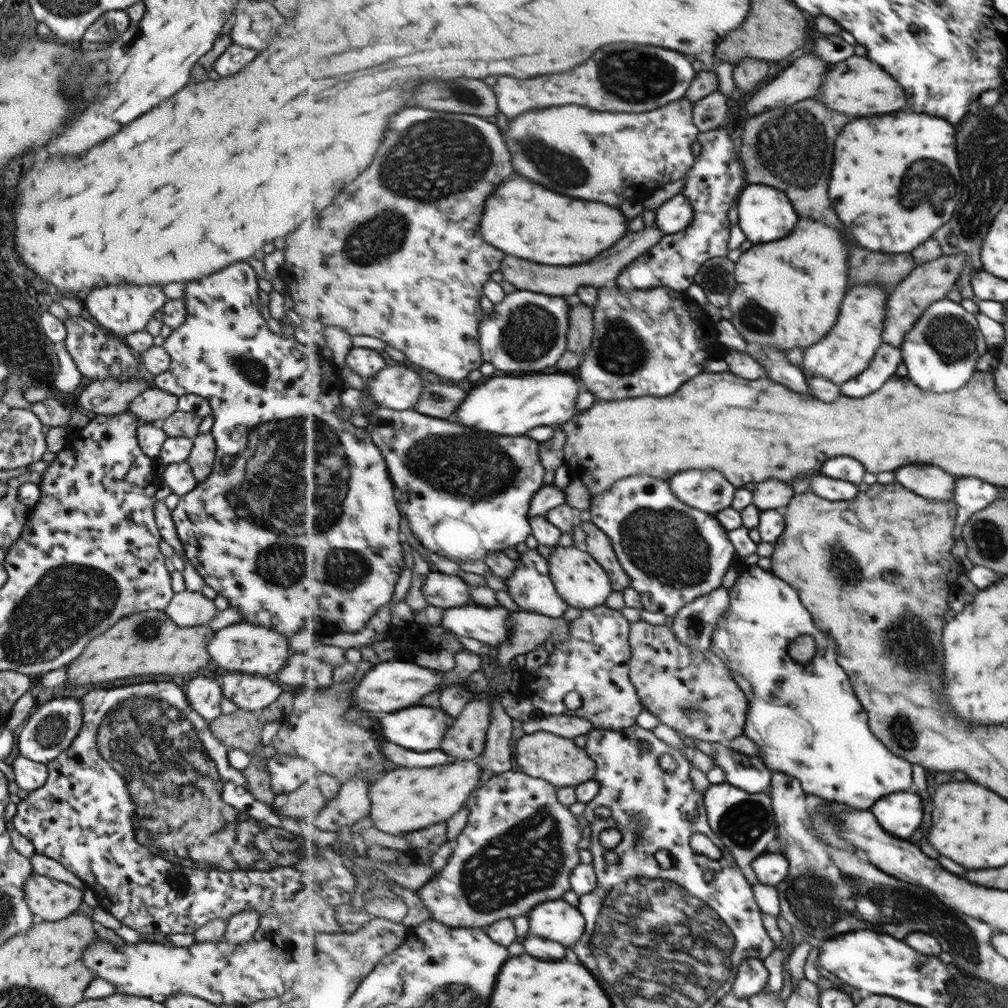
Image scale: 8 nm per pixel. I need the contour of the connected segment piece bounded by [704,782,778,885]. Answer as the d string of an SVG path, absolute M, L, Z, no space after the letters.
M723 782L711 784L705 790L704 801L708 810L708 821L715 834L721 837L725 846L731 851L747 880L752 885L761 883L751 863L763 854L769 842L778 836L772 797L762 793L753 794L729 782Z

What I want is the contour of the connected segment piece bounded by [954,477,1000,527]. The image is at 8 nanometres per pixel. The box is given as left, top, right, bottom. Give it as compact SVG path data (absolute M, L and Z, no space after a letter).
M972 477L957 478L954 501L958 504L957 526L966 526L969 517L1000 498L997 485L991 485Z

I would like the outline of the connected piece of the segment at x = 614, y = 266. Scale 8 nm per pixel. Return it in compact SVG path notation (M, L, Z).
M657 226L644 227L640 231L627 233L623 240L619 240L611 250L603 252L601 256L597 256L593 262L589 264L579 264L579 266L547 266L547 264L537 264L537 262L529 262L523 258L515 258L509 256L505 258L505 266L501 268L501 272L511 284L515 284L521 290L541 290L541 294L553 296L561 295L562 297L571 298L569 294L576 296L576 291L581 286L599 286L605 287L615 282L621 271L637 257L645 254L653 245L659 244L665 233Z

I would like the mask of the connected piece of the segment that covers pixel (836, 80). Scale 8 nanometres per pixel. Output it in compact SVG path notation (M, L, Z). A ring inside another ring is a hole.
M853 55L849 60L835 64L835 68L825 76L823 88L817 94L817 100L825 102L831 110L837 110L847 116L871 116L897 112L907 106L905 90L899 86L891 74L867 56Z

